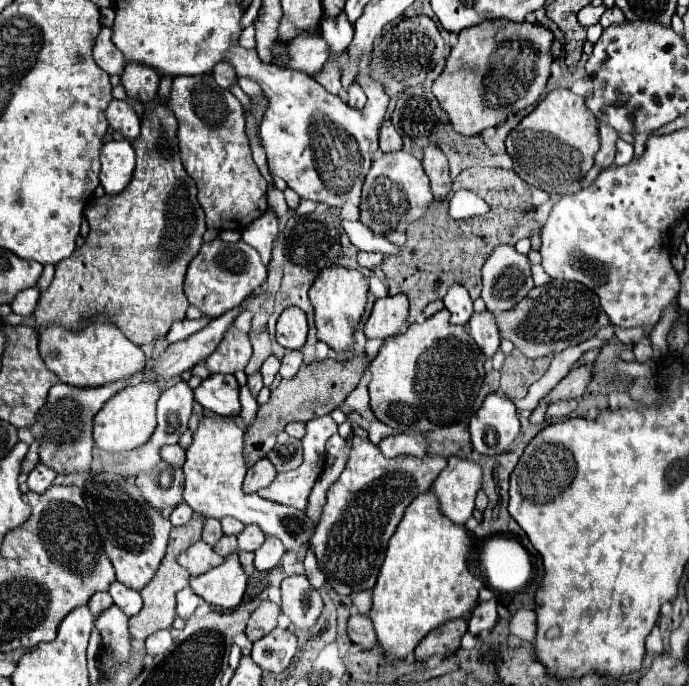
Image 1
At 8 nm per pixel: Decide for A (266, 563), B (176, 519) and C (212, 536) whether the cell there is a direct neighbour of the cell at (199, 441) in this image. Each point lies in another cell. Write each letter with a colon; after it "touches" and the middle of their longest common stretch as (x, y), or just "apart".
A: touches (277, 538)
B: touches (189, 506)
C: touches (212, 517)

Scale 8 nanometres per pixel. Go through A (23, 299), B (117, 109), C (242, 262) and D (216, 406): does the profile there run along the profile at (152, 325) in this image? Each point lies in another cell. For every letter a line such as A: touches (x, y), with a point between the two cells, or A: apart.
A: touches (37, 303)
B: touches (139, 131)
C: touches (185, 275)
D: apart

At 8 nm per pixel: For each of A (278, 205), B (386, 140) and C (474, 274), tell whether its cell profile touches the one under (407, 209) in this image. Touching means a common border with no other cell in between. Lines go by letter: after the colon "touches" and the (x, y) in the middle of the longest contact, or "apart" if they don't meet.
A: apart
B: touches (393, 151)
C: touches (420, 216)

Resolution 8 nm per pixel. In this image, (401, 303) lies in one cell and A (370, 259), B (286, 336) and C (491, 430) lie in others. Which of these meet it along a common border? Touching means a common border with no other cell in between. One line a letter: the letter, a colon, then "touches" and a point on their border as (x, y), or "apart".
A: apart
B: apart
C: apart

